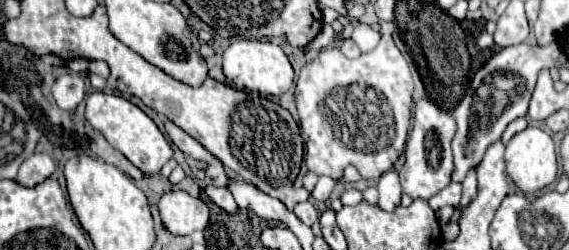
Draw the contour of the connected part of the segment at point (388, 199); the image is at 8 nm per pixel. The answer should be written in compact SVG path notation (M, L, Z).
M386 171L380 181L378 181L378 205L384 211L394 211L400 205L400 197L402 197L402 187L400 187L400 179L396 171Z

